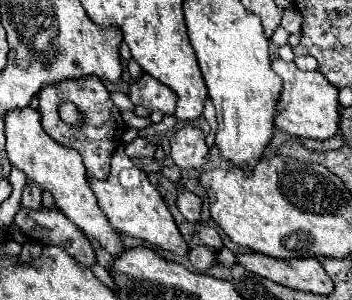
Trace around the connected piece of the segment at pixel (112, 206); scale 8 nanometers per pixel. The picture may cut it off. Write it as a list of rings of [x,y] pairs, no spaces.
[[[117,149],[115,151],[115,157],[111,161],[111,175],[109,179],[105,181],[97,181],[97,179],[89,179],[89,185],[93,189],[93,193],[97,195],[97,201],[99,201],[99,207],[105,211],[109,223],[119,231],[119,233],[125,233],[125,235],[131,235],[131,237],[137,237],[137,239],[143,239],[151,245],[157,245],[159,249],[165,249],[165,251],[171,251],[171,253],[177,253],[177,255],[187,255],[189,253],[189,245],[183,241],[163,197],[159,195],[159,191],[149,183],[149,179],[145,177],[143,173],[143,181],[141,181],[141,187],[137,189],[125,189],[121,183],[119,183],[119,173],[123,167],[131,167],[133,161],[125,155],[125,151]]]

